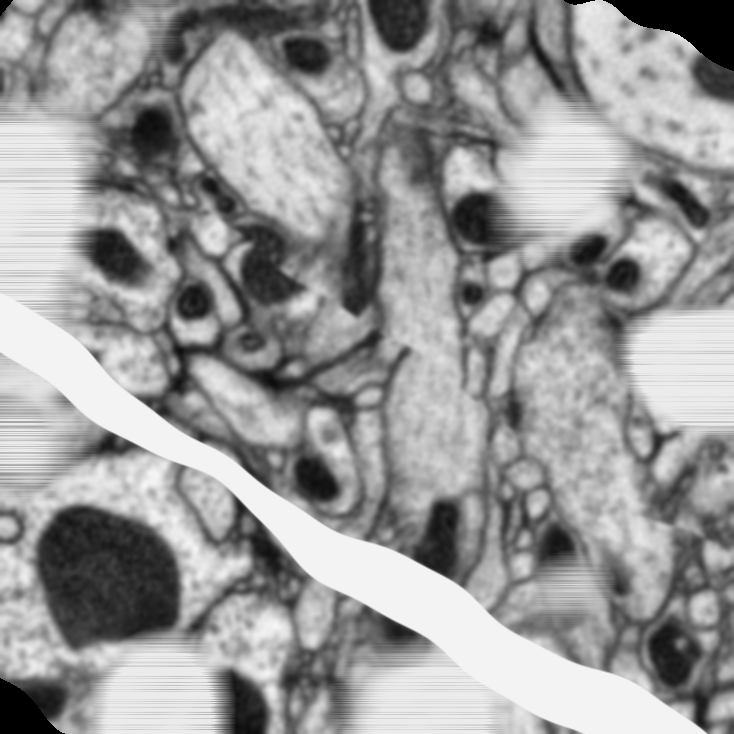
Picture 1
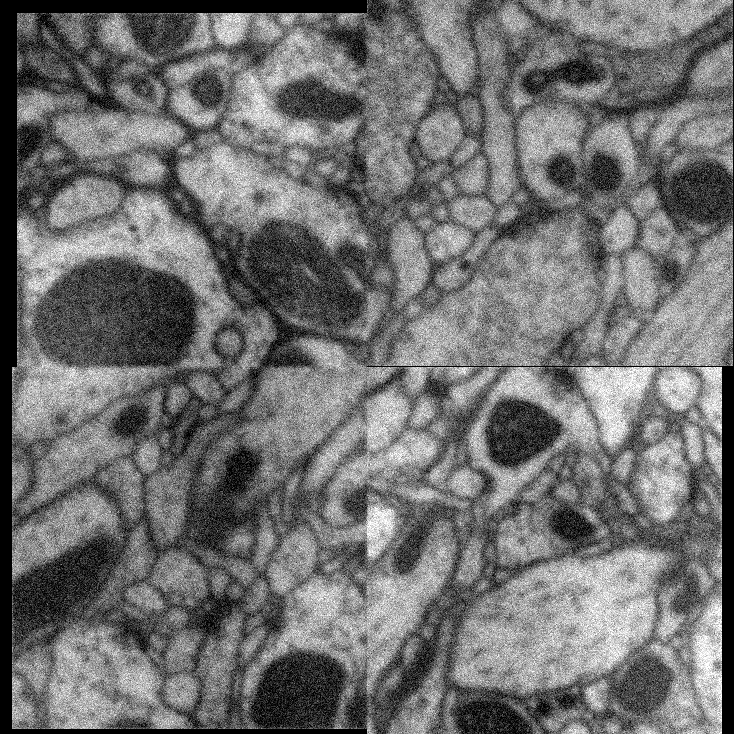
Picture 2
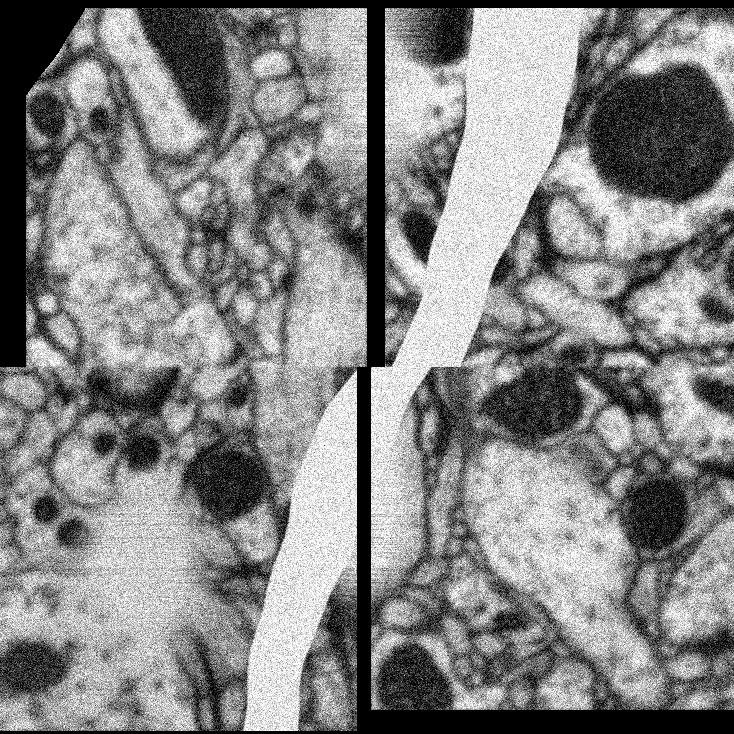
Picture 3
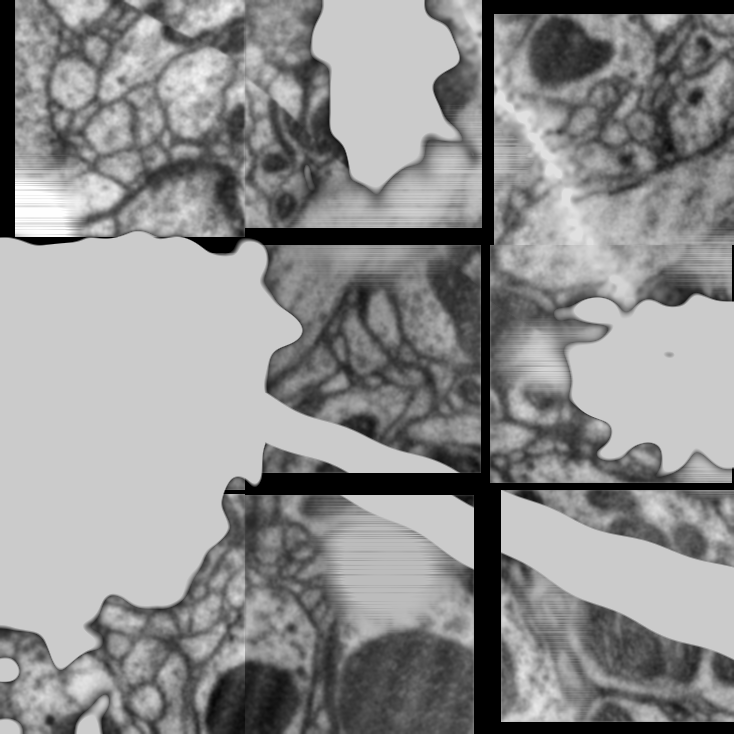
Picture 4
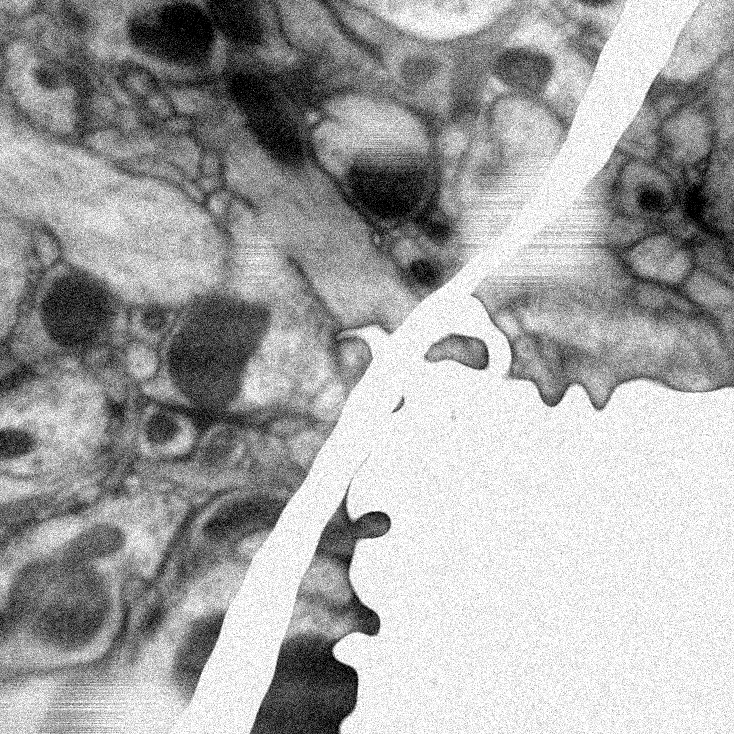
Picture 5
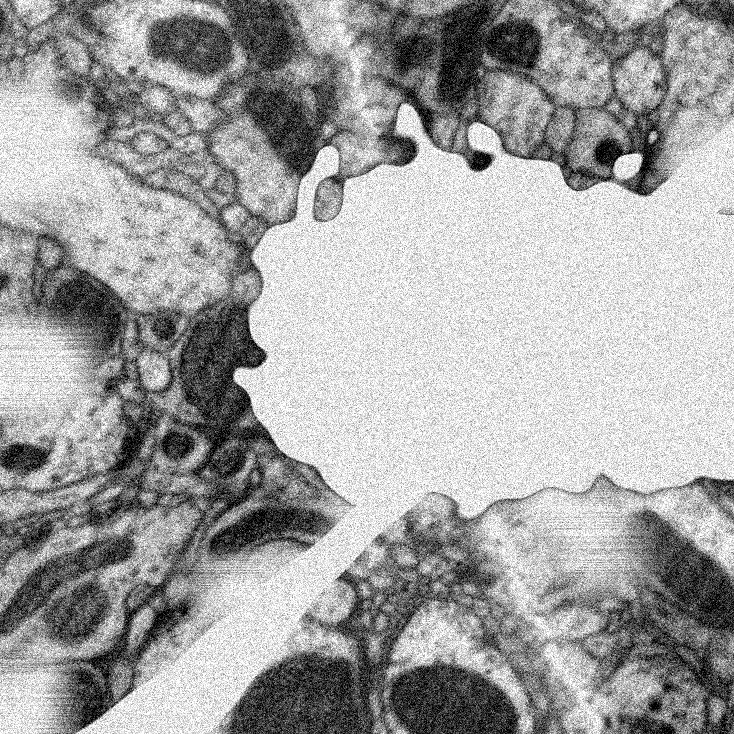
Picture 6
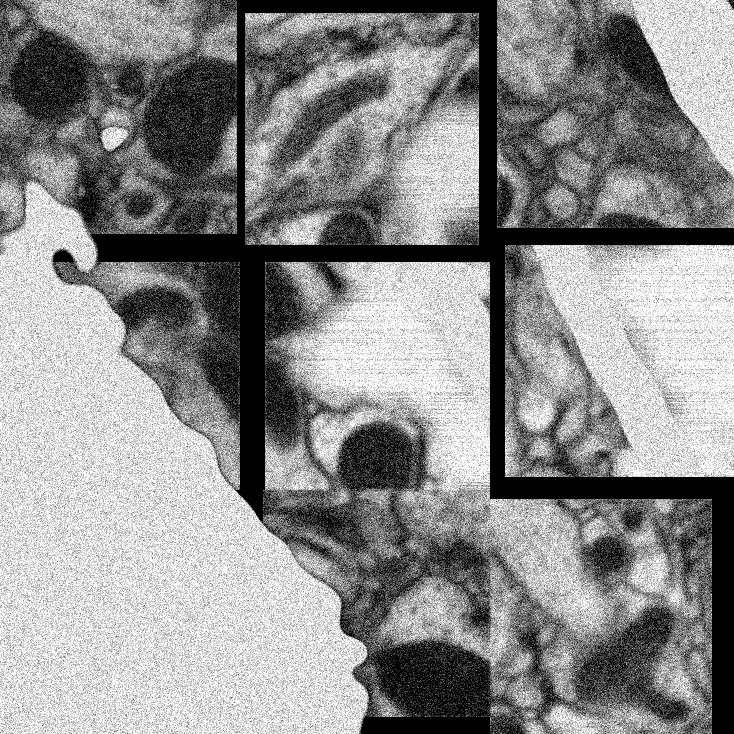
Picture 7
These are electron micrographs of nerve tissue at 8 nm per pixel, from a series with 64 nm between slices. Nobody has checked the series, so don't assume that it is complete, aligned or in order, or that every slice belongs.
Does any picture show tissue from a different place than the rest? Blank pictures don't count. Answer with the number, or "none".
none

